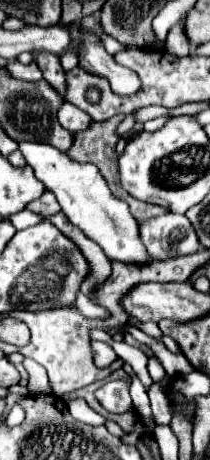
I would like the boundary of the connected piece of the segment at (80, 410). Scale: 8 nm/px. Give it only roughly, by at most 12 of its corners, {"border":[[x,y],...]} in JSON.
{"border":[[73,400],[69,414],[77,422],[103,426],[101,414],[89,408],[85,400]]}

